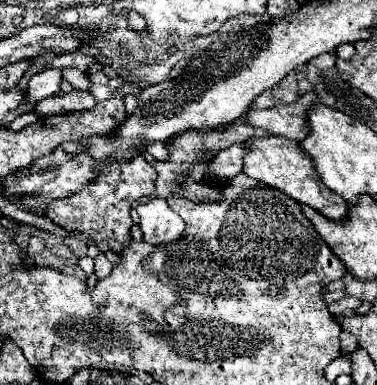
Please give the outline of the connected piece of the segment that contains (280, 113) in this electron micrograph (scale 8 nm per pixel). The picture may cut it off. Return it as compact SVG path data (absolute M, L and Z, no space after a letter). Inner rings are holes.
M316 93L300 95L292 105L274 105L272 109L254 109L242 117L250 127L260 127L270 135L282 135L292 141L302 141L308 135L306 111L316 101Z

